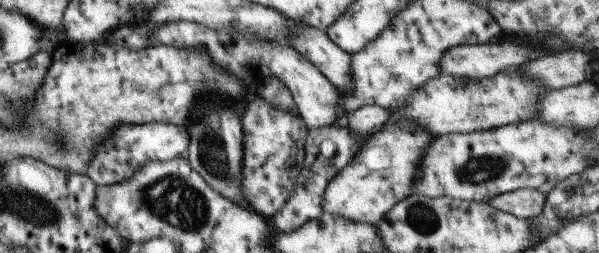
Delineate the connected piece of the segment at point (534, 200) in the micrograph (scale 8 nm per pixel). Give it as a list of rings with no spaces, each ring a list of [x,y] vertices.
[[[524,187],[493,196],[487,203],[497,211],[516,218],[530,219],[543,212],[545,198],[546,195],[539,190]]]

